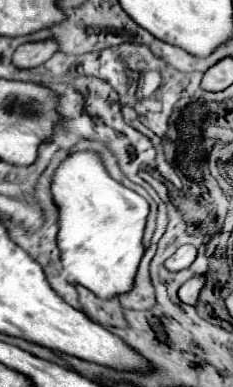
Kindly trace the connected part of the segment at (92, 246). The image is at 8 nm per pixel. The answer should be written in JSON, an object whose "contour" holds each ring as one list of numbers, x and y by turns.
{"contour":[[94,152,70,154,52,178,52,194,60,206,58,246,64,272,102,300,134,290,134,278,146,252,142,234,148,202,112,180]]}

